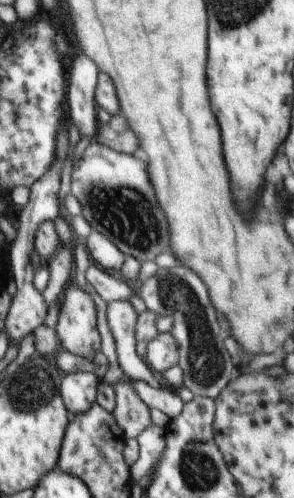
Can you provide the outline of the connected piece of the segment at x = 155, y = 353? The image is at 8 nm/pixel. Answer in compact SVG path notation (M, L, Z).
M158 333L148 343L146 364L161 373L179 364L179 344L172 333Z

